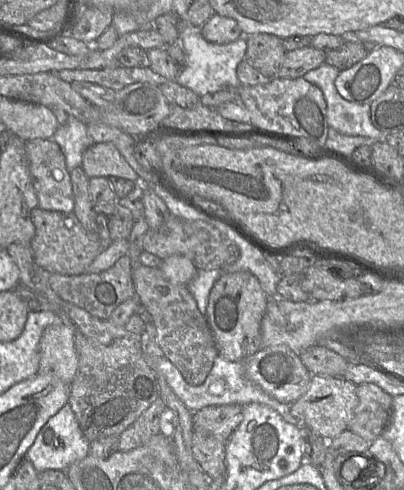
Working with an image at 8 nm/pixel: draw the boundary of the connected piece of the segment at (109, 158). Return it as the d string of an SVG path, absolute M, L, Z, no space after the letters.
M110 142L93 144L83 153L82 169L89 178L119 177L141 183L139 175Z

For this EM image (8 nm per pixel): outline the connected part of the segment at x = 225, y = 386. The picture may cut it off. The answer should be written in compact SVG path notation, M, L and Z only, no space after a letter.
M165 355L158 361L156 373L164 376L176 396L192 412L196 412L207 406L260 403L277 411L285 421L294 425L299 425L299 420L291 414L291 404L277 401L247 379L245 376L244 363L245 362L229 361L222 356L217 356L207 378L198 386L189 385L178 369L165 357Z

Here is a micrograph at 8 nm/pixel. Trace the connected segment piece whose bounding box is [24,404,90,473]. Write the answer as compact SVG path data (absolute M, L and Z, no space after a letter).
M70 405L63 406L40 429L25 457L38 473L45 470L62 470L88 456L90 442L84 437Z

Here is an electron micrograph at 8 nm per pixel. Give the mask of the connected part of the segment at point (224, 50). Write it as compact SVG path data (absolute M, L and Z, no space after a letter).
M183 24L177 40L186 50L186 64L181 67L176 82L194 91L200 97L207 93L214 93L227 87L240 88L237 77L237 66L244 60L247 50L245 36L227 44L208 42L201 34L201 27Z

